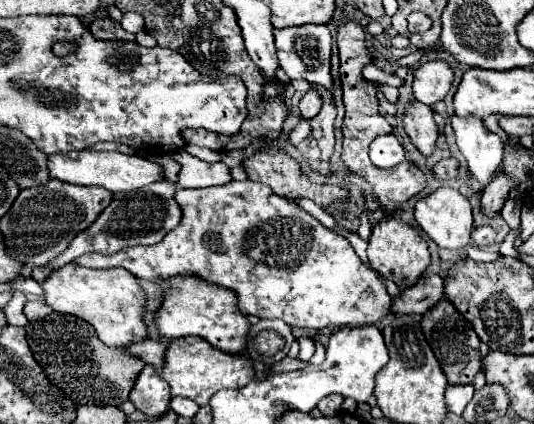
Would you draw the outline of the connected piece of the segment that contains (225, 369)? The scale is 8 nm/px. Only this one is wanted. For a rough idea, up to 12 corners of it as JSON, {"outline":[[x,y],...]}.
{"outline":[[204,338],[170,342],[160,376],[172,396],[206,406],[254,378],[246,356]]}

